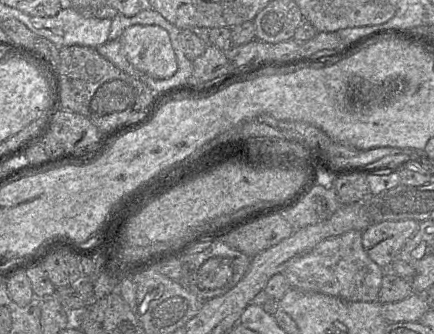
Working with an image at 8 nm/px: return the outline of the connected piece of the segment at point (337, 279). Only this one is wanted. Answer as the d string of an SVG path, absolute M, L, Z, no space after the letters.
M349 230L324 239L308 253L295 256L285 263L282 274L292 288L299 290L329 294L349 301L378 300L384 269L364 249L362 232Z

